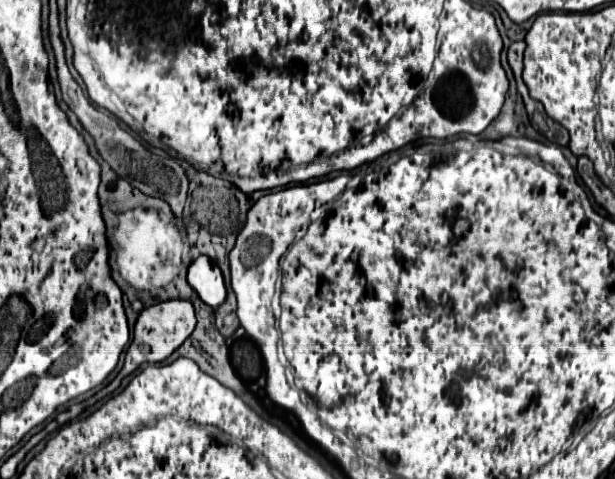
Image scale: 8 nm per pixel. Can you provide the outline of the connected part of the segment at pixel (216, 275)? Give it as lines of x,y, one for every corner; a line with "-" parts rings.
200,255
190,263
188,283
198,293
198,297
210,307
218,307
226,299
226,287
224,287
222,271
206,255

